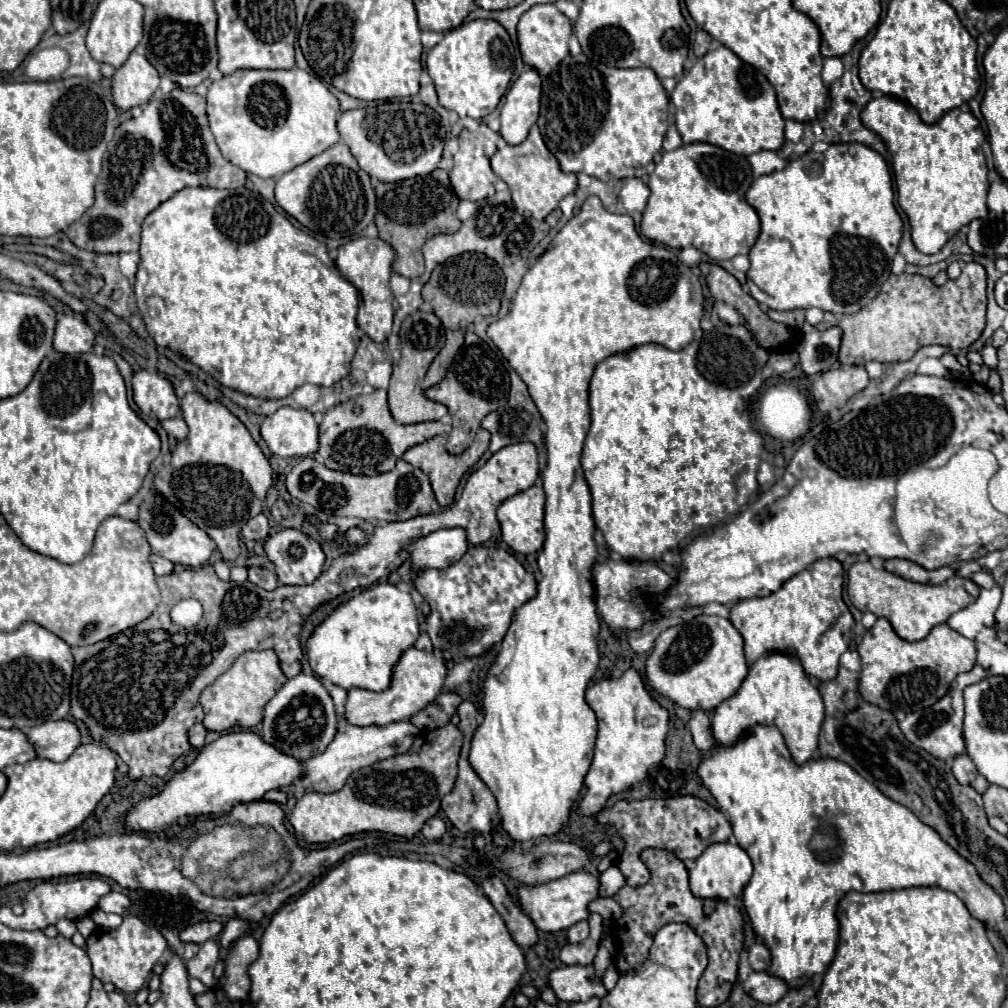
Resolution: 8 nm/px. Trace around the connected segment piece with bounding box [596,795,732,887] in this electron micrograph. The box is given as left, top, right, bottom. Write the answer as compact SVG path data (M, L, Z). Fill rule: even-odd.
M672 797L672 799L644 799L644 801L618 801L610 809L604 809L596 817L602 825L614 825L626 847L620 855L618 867L626 877L628 885L644 885L648 881L648 869L640 861L640 853L646 847L672 851L678 859L696 859L712 843L724 843L732 835L728 819L698 797Z

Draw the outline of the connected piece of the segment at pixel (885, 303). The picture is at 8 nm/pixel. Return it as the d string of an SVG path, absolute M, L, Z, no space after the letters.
M966 263L958 279L948 279L944 285L934 285L932 279L922 275L890 275L892 289L888 293L878 293L864 309L854 315L832 315L824 313L824 319L816 327L840 327L840 363L842 365L864 365L868 361L896 363L908 361L922 345L948 345L952 349L968 349L984 331L986 323L986 271L980 263Z

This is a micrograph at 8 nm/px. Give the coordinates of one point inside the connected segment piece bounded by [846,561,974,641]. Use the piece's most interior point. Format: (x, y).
(913, 609)

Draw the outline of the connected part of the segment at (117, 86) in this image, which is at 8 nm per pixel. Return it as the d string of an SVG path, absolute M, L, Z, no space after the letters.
M132 51L128 61L116 69L112 77L112 97L114 105L122 111L148 103L158 91L160 75L150 65L150 61L140 53Z

